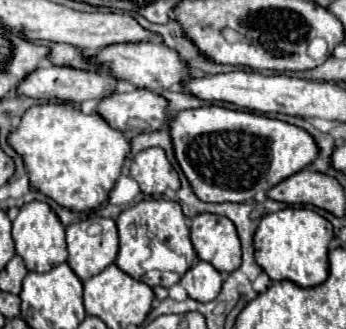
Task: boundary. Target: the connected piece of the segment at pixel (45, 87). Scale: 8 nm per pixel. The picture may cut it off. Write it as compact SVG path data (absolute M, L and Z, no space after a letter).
M42 60L34 72L30 72L30 76L26 76L26 80L22 80L22 84L16 86L16 94L24 96L24 98L36 98L36 100L58 100L58 102L69 102L79 106L80 110L85 114L91 114L98 104L100 98L104 98L106 86L110 82L114 82L114 78L110 74L98 74L98 72L84 72L84 70L74 70L74 68L62 68L62 66L50 66L50 61Z

